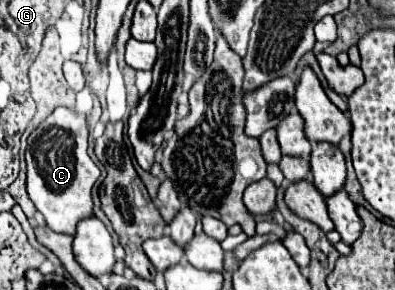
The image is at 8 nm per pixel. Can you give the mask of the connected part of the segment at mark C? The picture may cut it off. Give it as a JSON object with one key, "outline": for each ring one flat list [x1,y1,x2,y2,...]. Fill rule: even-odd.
{"outline":[[58,107,28,137,26,189,30,201,44,215,46,225,56,233,72,233,82,217,94,215,92,187,100,177,98,165,88,157,88,127,82,115]]}

